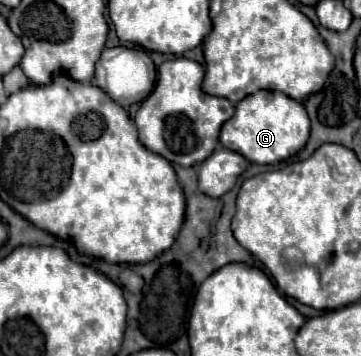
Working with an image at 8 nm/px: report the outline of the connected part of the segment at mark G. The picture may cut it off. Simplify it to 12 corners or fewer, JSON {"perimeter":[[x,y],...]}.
{"perimeter":[[260,90],[236,104],[220,144],[254,164],[298,154],[304,106]]}

